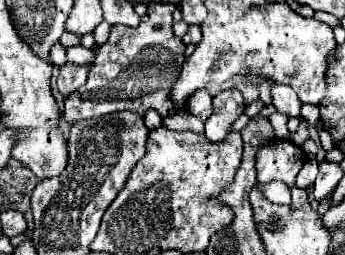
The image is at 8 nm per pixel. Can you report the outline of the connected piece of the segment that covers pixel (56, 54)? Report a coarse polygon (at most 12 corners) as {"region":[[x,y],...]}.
{"region":[[60,43],[50,51],[50,61],[56,69],[62,69],[66,61],[66,51]]}

